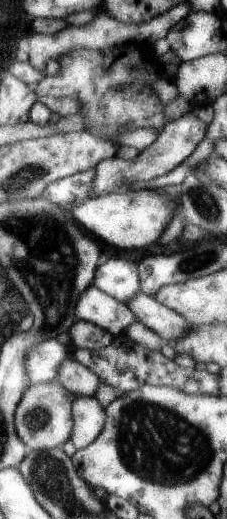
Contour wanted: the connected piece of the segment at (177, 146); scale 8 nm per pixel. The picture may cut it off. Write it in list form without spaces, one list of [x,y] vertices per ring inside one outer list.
[[[191,111],[187,115],[171,120],[165,131],[159,134],[158,139],[150,147],[140,152],[135,159],[127,160],[117,156],[113,159],[103,160],[98,165],[97,179],[93,183],[90,198],[95,199],[103,194],[109,195],[109,193],[127,192],[133,189],[132,185],[136,182],[148,182],[173,171],[197,151],[197,148],[205,141],[209,128],[200,115]]]

